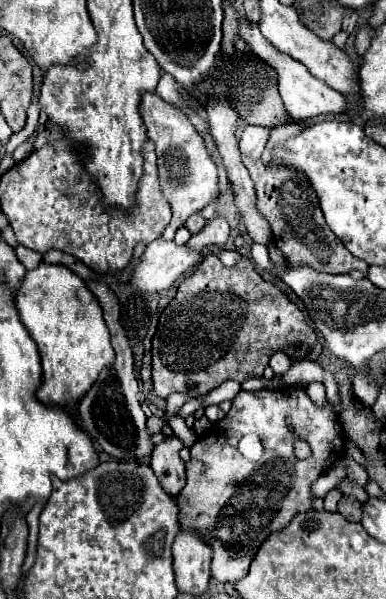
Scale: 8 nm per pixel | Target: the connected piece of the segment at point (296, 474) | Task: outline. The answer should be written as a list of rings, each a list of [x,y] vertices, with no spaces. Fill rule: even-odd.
[[[281,387],[277,391],[239,391],[231,411],[195,441],[191,447],[191,459],[187,465],[187,483],[177,495],[179,523],[187,531],[199,533],[199,537],[213,549],[211,573],[221,583],[235,583],[249,573],[249,565],[263,545],[263,541],[273,533],[289,525],[291,517],[297,513],[311,511],[311,501],[315,499],[311,483],[325,473],[325,469],[343,455],[345,439],[337,413],[327,407],[317,407],[303,389]],[[305,439],[313,453],[309,459],[299,461],[293,453],[293,441]]]

